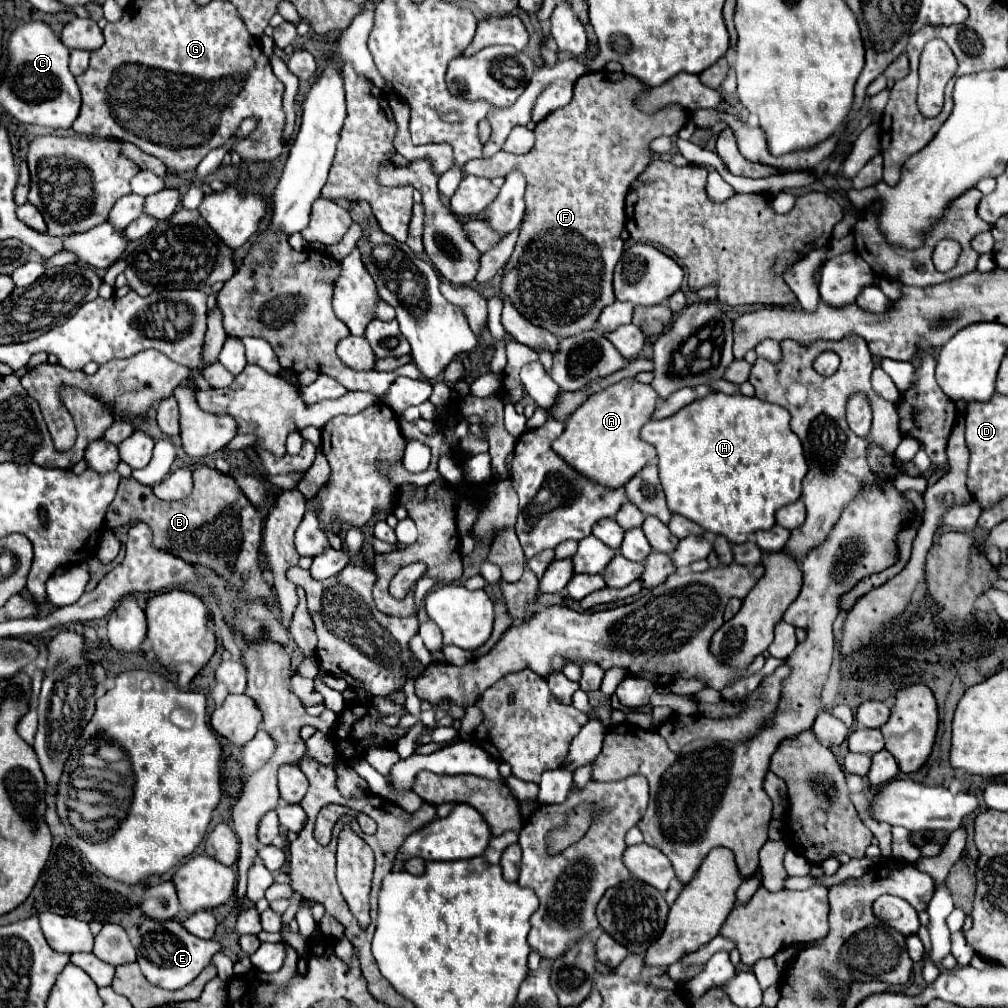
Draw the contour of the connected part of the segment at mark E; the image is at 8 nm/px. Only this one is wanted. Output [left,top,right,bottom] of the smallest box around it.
[138,921,220,989]

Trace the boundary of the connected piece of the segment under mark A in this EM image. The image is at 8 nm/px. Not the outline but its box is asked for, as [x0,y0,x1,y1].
[552,379,656,487]

